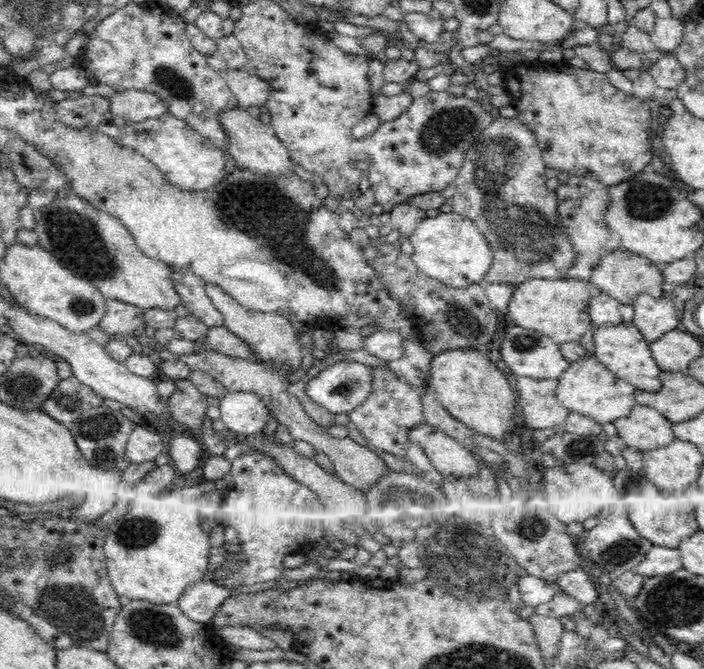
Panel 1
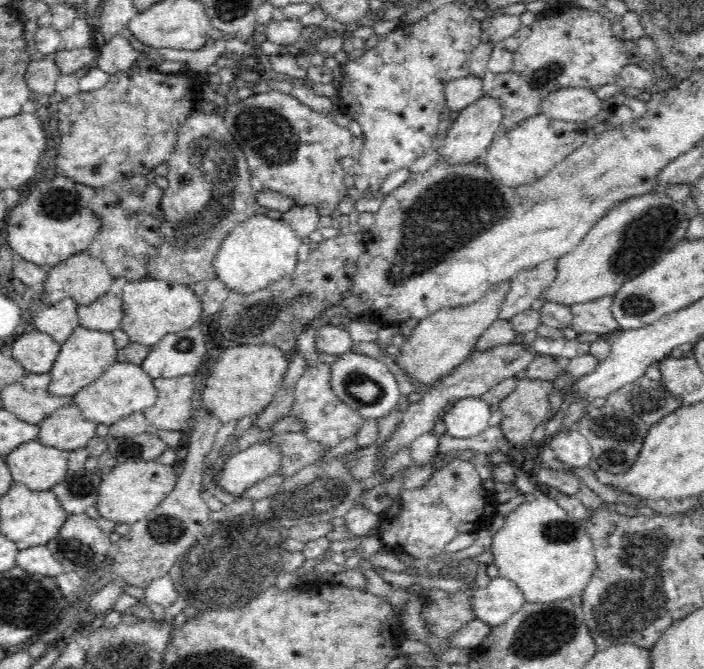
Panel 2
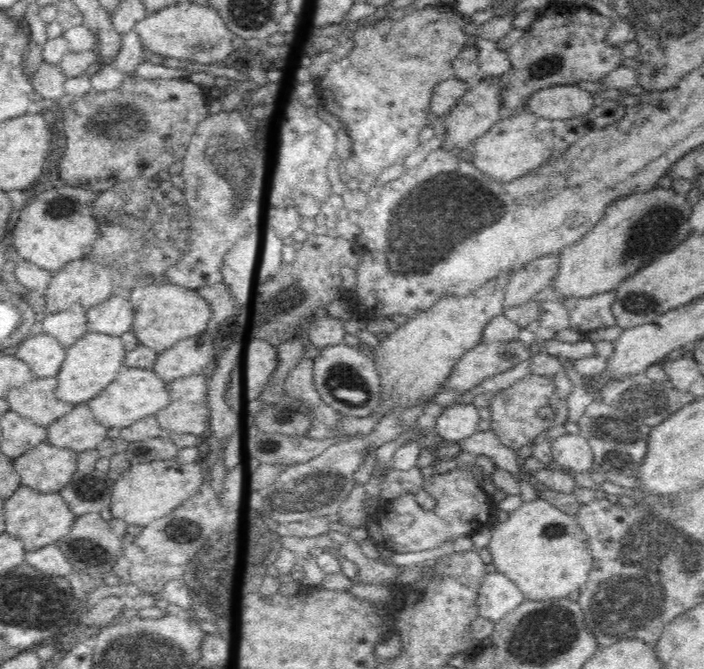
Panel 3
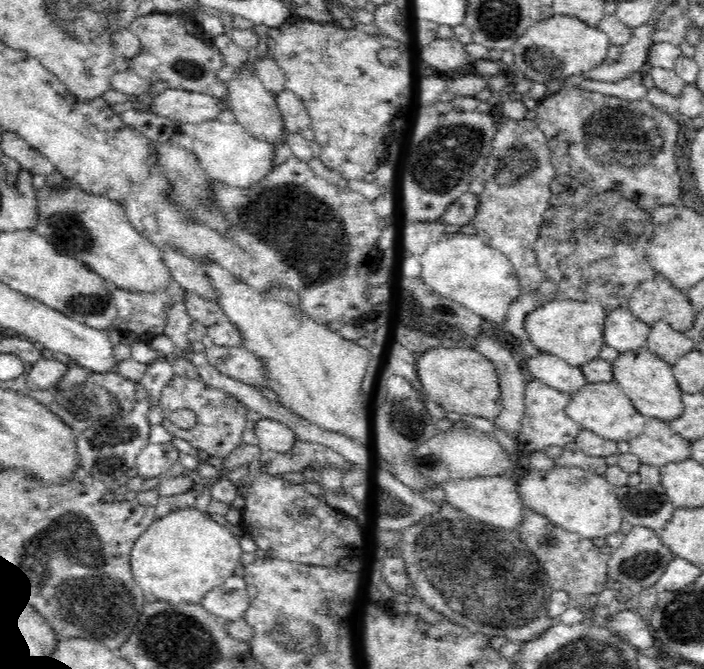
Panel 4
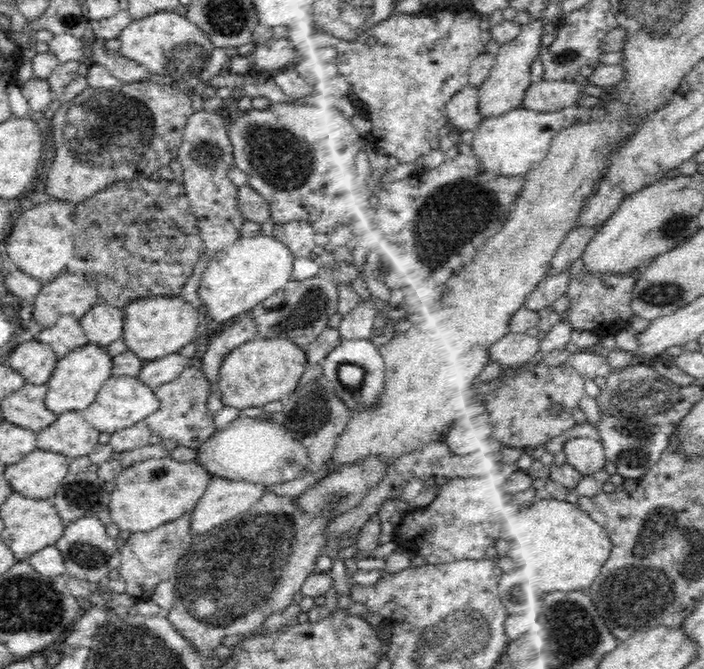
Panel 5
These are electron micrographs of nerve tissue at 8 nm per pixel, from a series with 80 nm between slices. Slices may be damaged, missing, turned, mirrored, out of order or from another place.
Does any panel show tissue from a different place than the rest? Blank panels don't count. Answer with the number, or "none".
none

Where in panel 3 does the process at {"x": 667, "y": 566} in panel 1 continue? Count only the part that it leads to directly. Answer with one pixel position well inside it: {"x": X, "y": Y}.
{"x": 50, "y": 560}

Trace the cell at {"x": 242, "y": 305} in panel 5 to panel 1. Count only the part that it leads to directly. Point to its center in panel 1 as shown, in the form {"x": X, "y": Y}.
{"x": 447, "y": 247}

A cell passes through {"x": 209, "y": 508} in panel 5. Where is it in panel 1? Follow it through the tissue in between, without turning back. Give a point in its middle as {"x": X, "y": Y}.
{"x": 447, "y": 457}

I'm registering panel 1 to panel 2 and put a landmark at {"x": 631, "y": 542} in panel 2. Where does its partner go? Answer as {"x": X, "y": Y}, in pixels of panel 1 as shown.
{"x": 64, "y": 542}

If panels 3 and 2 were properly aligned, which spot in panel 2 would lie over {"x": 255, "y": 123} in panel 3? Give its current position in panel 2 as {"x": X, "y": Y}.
{"x": 234, "y": 120}

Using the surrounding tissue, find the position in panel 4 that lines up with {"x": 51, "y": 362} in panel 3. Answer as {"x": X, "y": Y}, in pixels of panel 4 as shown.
{"x": 684, "y": 377}

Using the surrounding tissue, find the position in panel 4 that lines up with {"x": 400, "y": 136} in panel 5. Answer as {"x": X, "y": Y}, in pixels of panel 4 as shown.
{"x": 354, "y": 150}

